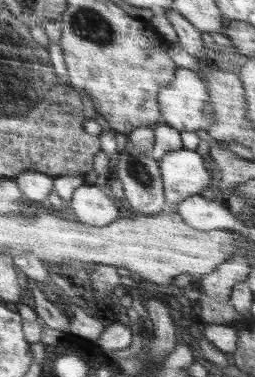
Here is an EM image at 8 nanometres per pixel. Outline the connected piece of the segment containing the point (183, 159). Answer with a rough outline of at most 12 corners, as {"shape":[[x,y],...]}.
{"shape":[[175,150],[157,161],[164,212],[214,182],[196,150]]}

